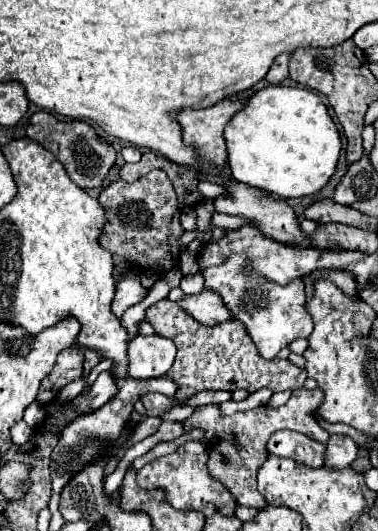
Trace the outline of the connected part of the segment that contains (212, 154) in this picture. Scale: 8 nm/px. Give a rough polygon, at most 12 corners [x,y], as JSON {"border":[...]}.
{"border":[[245,101],[179,113],[183,141],[223,167],[223,127]]}

